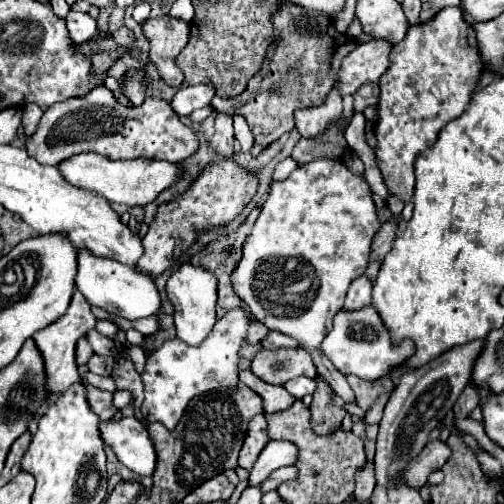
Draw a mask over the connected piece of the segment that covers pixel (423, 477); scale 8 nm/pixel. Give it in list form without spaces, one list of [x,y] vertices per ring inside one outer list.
[[[431,440],[421,454],[405,468],[405,482],[409,486],[421,488],[427,482],[427,476],[435,470],[441,470],[441,466],[449,460],[449,444],[443,440]]]

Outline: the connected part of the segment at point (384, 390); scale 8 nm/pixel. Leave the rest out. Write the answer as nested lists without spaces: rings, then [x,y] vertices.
[[[349,376],[347,382],[351,384],[351,388],[357,396],[357,406],[363,410],[369,410],[381,394],[391,394],[395,388],[391,378],[381,378],[375,382],[369,382],[369,380],[361,380],[357,376]]]

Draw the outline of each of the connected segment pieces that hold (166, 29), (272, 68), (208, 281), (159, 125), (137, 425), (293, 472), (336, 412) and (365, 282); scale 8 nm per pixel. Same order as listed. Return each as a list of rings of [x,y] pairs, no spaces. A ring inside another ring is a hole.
[[[157,16],[143,22],[143,32],[151,44],[149,58],[169,86],[181,86],[183,74],[175,66],[175,56],[187,44],[189,22],[173,16]]]
[[[281,4],[273,12],[271,22],[275,28],[275,40],[265,54],[261,70],[249,80],[245,92],[227,100],[215,96],[211,102],[217,112],[245,116],[255,138],[255,144],[251,148],[253,156],[257,156],[267,144],[275,142],[281,134],[293,128],[295,110],[319,106],[325,102],[337,78],[337,68],[331,66],[333,56],[343,48],[343,44],[353,44],[349,36],[343,36],[335,30],[331,20],[295,4]],[[275,86],[279,86],[283,94],[273,94]]]
[[[183,264],[169,280],[167,280],[167,294],[175,308],[175,328],[177,338],[189,346],[199,346],[205,336],[213,330],[217,316],[215,316],[215,302],[217,302],[217,278],[207,270],[195,268],[191,264]]]
[[[99,84],[85,98],[69,98],[65,102],[53,104],[45,110],[37,130],[27,138],[27,152],[41,164],[57,166],[59,162],[93,150],[109,150],[97,152],[107,154],[111,160],[165,160],[165,162],[181,162],[191,156],[199,146],[197,134],[185,126],[179,116],[173,112],[167,100],[149,96],[141,106],[123,106],[115,94]]]
[[[131,416],[117,422],[101,422],[101,438],[113,448],[119,462],[135,474],[153,476],[157,454],[153,450],[153,440],[149,440],[149,432],[139,418]]]
[[[295,466],[279,468],[279,470],[275,470],[275,472],[261,484],[261,490],[263,490],[263,492],[277,490],[277,486],[281,486],[281,484],[287,482],[287,480],[295,480],[295,478],[297,478],[297,468],[295,468]]]
[[[321,378],[317,392],[313,394],[313,402],[309,406],[311,410],[311,426],[319,436],[327,436],[333,434],[335,430],[339,430],[341,420],[345,416],[343,408],[335,408],[331,406],[331,388],[329,384]]]
[[[355,278],[345,298],[345,310],[359,310],[371,304],[371,290],[373,290],[371,278]]]

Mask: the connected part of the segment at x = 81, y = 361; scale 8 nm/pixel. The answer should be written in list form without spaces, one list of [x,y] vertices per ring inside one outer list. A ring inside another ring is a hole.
[[[85,337],[80,338],[76,348],[76,362],[78,366],[85,365],[89,358],[94,354],[93,349]]]

